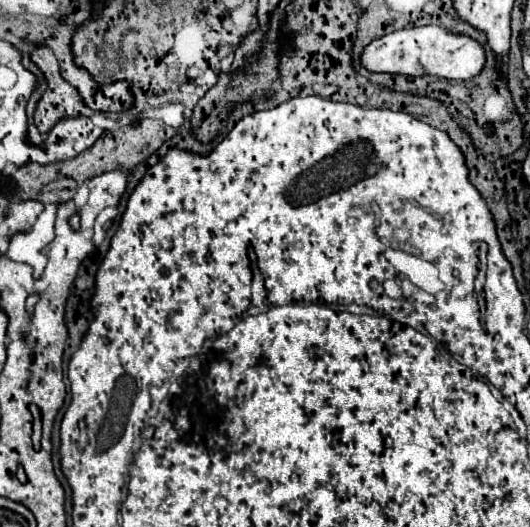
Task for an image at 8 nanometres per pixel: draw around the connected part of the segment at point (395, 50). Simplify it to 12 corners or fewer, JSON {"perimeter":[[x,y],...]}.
{"perimeter":[[439,25],[365,45],[371,73],[475,77],[485,51]]}

